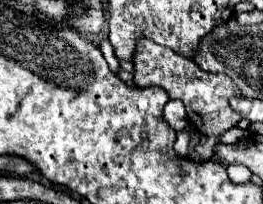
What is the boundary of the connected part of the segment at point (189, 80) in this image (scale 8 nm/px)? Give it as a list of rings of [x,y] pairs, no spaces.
[[[142,38],[136,46],[136,54],[132,58],[134,64],[134,84],[140,88],[146,86],[160,86],[168,92],[172,100],[182,100],[186,106],[188,122],[194,130],[200,132],[200,140],[196,144],[196,154],[202,160],[210,160],[214,156],[214,146],[220,144],[218,136],[230,128],[234,128],[242,116],[234,112],[228,104],[232,96],[240,96],[240,90],[234,86],[234,82],[226,74],[210,74],[200,70],[194,62],[188,58],[182,58],[174,54],[172,50],[166,50],[164,46],[158,46],[156,42],[150,42]]]

